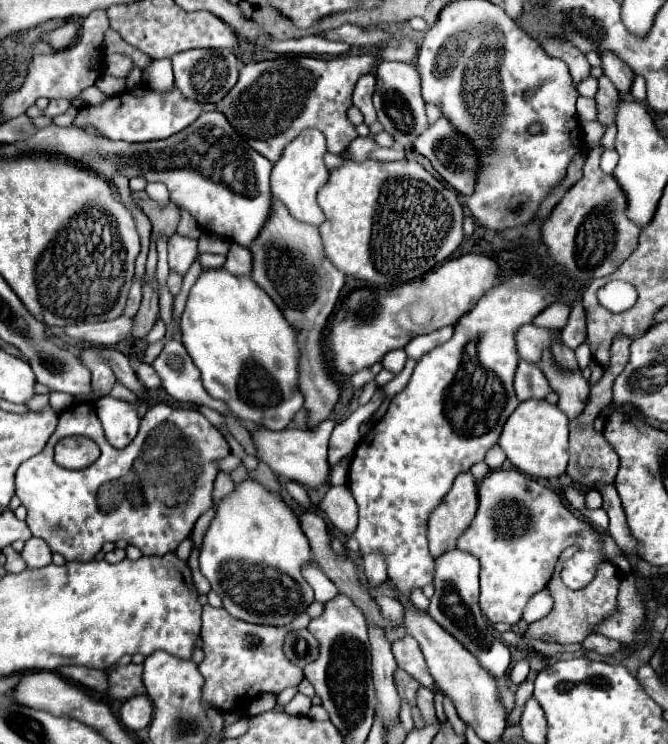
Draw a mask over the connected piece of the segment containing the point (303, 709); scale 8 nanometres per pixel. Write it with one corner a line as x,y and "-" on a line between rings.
297,693
283,709
287,713
293,713
293,715
307,715
309,713
309,707
311,707
311,699
307,695
301,695

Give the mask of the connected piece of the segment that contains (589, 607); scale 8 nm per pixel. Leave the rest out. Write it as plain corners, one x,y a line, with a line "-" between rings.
569,547
561,553
557,565
555,565
555,573
549,581
549,589
551,589
551,595
555,597
555,603
553,603
553,609
547,617
531,623
525,631
525,637
527,639
539,639
539,641
545,641
547,637
553,637
559,645
569,645
569,643
581,643
589,633
591,629
601,623
605,617
609,617
613,611
615,611
615,601
617,601
617,589
619,589
619,581
621,581
621,573
609,565
609,563
601,563
597,567
597,575
595,579
585,587
585,589
579,589
579,591
573,591
569,587
565,587
565,583
561,581
561,569
563,569
563,563
575,553
575,547

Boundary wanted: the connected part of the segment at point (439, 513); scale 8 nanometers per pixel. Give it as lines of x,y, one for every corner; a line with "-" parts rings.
467,471
455,477
451,491
429,517
429,551
433,557
453,549
461,531
471,525
479,505
477,479

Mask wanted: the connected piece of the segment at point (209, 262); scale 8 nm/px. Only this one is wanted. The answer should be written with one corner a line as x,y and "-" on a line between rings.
201,255
201,267
203,269
215,269
215,267
223,267
225,263
225,255

